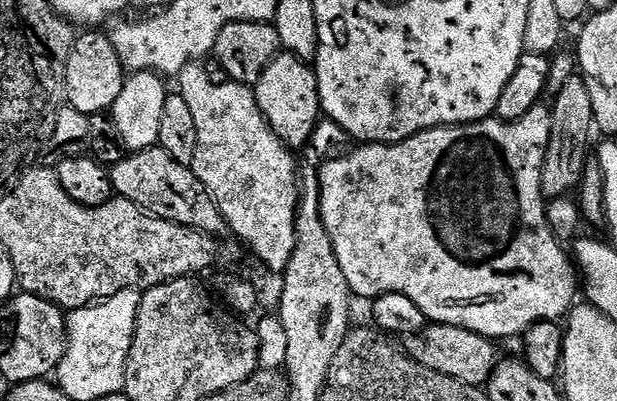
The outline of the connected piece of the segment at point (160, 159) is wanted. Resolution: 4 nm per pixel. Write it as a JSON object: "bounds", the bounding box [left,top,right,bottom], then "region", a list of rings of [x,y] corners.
{"bounds":[109,146,227,237],"region":[[[160,146],[144,148],[141,152],[129,152],[115,165],[112,165],[109,180],[113,184],[114,193],[120,199],[135,202],[143,211],[157,216],[160,220],[170,220],[193,228],[196,232],[206,232],[208,236],[220,237],[227,225],[217,204],[207,194],[203,182],[193,173],[192,167],[175,162],[167,150]]]}

